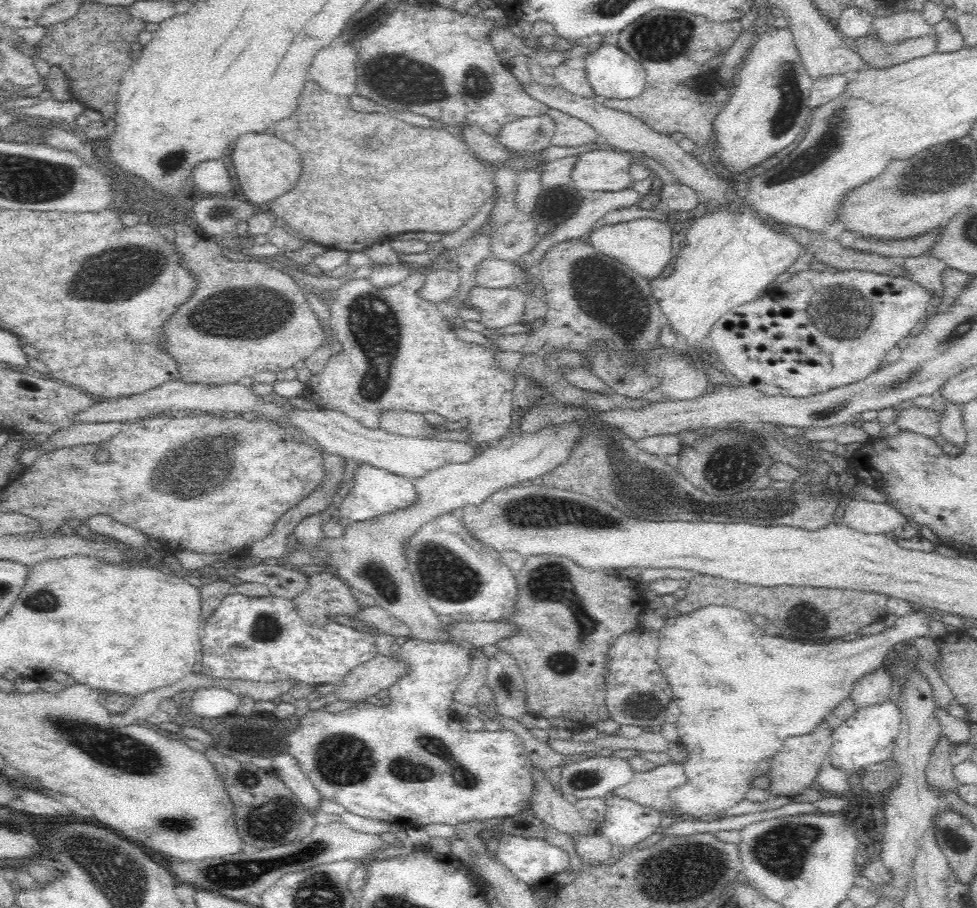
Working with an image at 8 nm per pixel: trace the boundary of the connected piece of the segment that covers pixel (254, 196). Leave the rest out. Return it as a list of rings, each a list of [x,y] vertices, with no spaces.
[[[248,132],[248,134],[240,136],[234,152],[230,152],[229,156],[232,156],[232,160],[229,159],[229,161],[233,167],[236,167],[237,178],[244,194],[251,204],[261,208],[265,208],[284,192],[292,190],[296,186],[300,170],[302,170],[300,154],[296,152],[296,148],[266,132],[260,132],[260,134]]]

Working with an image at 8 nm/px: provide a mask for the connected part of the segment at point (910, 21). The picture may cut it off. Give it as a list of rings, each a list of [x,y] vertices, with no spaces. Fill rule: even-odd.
[[[905,11],[884,17],[876,17],[872,33],[878,33],[882,43],[895,44],[910,38],[921,38],[931,34],[933,26],[922,17],[920,11]]]

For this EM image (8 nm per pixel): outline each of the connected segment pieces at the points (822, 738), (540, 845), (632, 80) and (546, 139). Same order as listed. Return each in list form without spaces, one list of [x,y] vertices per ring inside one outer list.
[[[822,720],[812,732],[802,736],[788,736],[788,740],[783,740],[782,748],[772,757],[768,770],[770,781],[772,781],[772,786],[769,787],[772,796],[792,797],[806,787],[813,789],[816,771],[820,763],[827,759],[831,748],[833,741],[831,732],[828,721]]]
[[[510,834],[499,836],[496,859],[518,880],[534,889],[548,884],[552,874],[564,872],[569,863],[565,850],[548,844],[544,839]]]
[[[604,44],[595,47],[586,56],[585,73],[597,100],[620,99],[629,101],[640,96],[646,85],[646,71],[618,46]]]
[[[546,113],[540,116],[524,117],[512,122],[506,122],[504,126],[500,126],[500,132],[494,136],[499,145],[509,152],[516,154],[517,158],[524,156],[532,156],[532,154],[540,153],[544,148],[551,144],[552,136],[555,133],[555,124]]]

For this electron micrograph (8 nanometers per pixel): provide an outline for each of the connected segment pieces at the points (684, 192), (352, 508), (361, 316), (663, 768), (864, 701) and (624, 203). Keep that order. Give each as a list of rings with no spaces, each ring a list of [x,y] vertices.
[[[664,182],[659,202],[662,202],[661,206],[668,206],[670,210],[680,210],[684,215],[692,214],[702,208],[702,200],[697,192],[680,182]]]
[[[359,465],[353,472],[353,487],[349,494],[342,500],[339,507],[340,516],[344,522],[368,521],[381,515],[396,513],[402,508],[408,508],[418,500],[414,485],[406,482],[400,476],[394,476],[387,470],[370,466]]]
[[[425,270],[422,272],[414,272],[409,277],[406,277],[404,281],[394,284],[394,286],[386,286],[386,288],[376,288],[369,281],[366,273],[351,272],[345,277],[342,286],[336,291],[334,299],[329,302],[331,326],[334,330],[334,340],[337,349],[326,359],[324,370],[308,378],[305,396],[316,403],[319,408],[343,412],[355,418],[360,424],[366,426],[366,428],[379,427],[378,414],[380,414],[380,410],[406,410],[414,413],[435,412],[444,417],[445,420],[459,422],[461,424],[466,422],[466,426],[462,427],[462,429],[468,431],[468,436],[471,436],[474,442],[483,446],[492,445],[497,440],[500,440],[510,428],[514,377],[511,372],[508,372],[505,368],[501,368],[497,364],[495,350],[480,344],[476,346],[474,343],[468,343],[458,339],[456,336],[456,327],[445,319],[436,304],[418,297],[418,293],[416,292],[424,286],[424,276]]]
[[[669,762],[646,772],[634,772],[634,775],[628,784],[615,788],[608,795],[616,795],[672,814],[673,806],[670,805],[668,790],[687,782],[681,763]]]
[[[885,667],[861,676],[855,683],[849,697],[856,707],[872,706],[888,701],[892,688],[892,677]]]
[[[633,185],[626,186],[620,190],[614,190],[612,192],[608,191],[593,191],[590,198],[583,198],[583,201],[578,206],[577,211],[567,219],[564,219],[552,232],[548,233],[548,236],[543,236],[536,244],[536,254],[530,255],[529,253],[523,254],[518,260],[514,261],[515,268],[519,273],[522,268],[528,270],[530,267],[538,265],[543,254],[550,248],[550,246],[558,243],[564,242],[566,240],[574,240],[578,238],[585,238],[592,230],[594,230],[594,225],[596,221],[600,220],[608,212],[612,210],[620,210],[621,208],[626,208],[628,206],[636,205],[636,202],[641,198],[641,194],[636,191]]]

